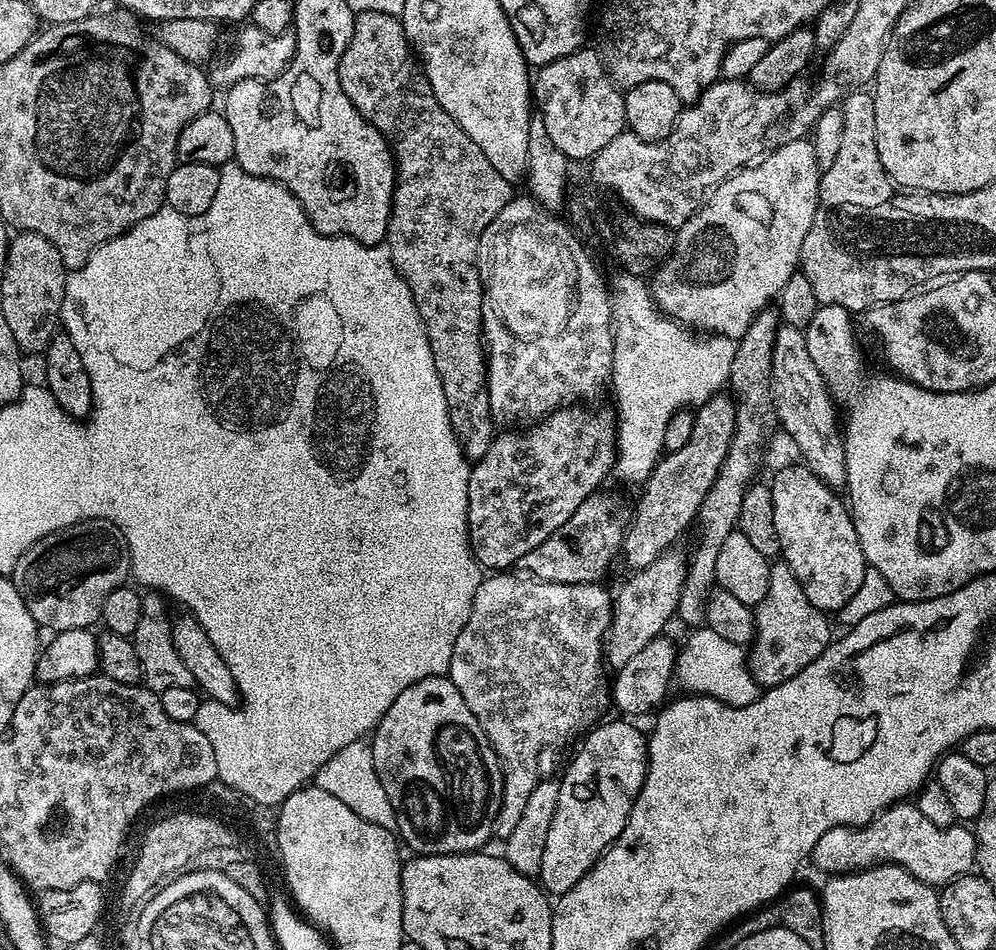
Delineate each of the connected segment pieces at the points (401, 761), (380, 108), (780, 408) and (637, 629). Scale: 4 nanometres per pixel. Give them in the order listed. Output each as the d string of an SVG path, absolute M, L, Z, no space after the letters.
M447 675L422 678L414 682L414 686L406 686L376 724L370 745L374 770L397 816L396 832L403 843L405 840L413 848L413 853L457 856L459 852L481 851L487 845L484 843L493 839L496 815L502 802L504 770L482 726L478 726L478 718L470 714L466 698L458 694L458 686L454 686Z
M357 12L354 34L340 59L338 78L342 82L342 90L346 94L346 98L350 98L350 102L356 107L358 114L362 114L362 118L366 118L366 122L374 125L388 139L388 145L392 147L392 155L396 157L396 189L392 195L392 213L388 219L386 247L388 253L392 255L392 264L406 282L406 286L416 303L418 314L424 323L424 329L430 342L430 350L434 354L434 366L438 370L438 378L442 382L442 390L446 394L446 406L448 407L448 417L452 423L452 432L456 436L460 451L463 452L465 460L469 462L481 460L486 454L486 450L490 450L492 445L494 421L490 410L490 398L488 397L488 361L485 359L484 327L482 326L484 287L480 281L478 242L482 238L482 230L486 230L486 226L490 226L490 222L494 222L494 218L498 218L502 214L502 206L506 206L514 198L514 185L506 182L506 178L502 178L502 174L498 174L498 170L494 170L490 158L486 158L486 154L482 154L482 150L478 150L474 138L470 138L470 134L466 134L462 130L462 126L458 126L458 122L454 122L454 118L450 118L450 114L446 114L446 110L442 110L438 98L434 98L434 90L430 86L428 77L424 74L423 67L418 63L417 53L406 38L404 22L401 17L378 14L377 12Z
M781 323L774 338L774 350L770 362L770 386L774 394L774 410L779 427L792 439L800 451L799 459L826 487L844 490L848 487L846 474L846 450L841 425L836 424L834 397L828 390L824 375L814 366L810 349L806 347L804 329Z
M669 550L650 562L650 566L631 573L632 577L621 586L620 593L617 591L614 596L612 625L608 627L604 642L607 667L609 664L612 670L619 670L626 666L626 662L630 662L630 658L638 654L638 650L645 648L655 636L665 631L668 619L676 616L687 569L685 557L680 557L676 550Z

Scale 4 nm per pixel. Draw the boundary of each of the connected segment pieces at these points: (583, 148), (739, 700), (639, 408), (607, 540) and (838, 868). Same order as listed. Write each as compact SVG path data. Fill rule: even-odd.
M577 50L566 58L558 58L543 65L534 76L534 104L542 122L546 122L546 134L569 160L591 160L626 128L621 89L608 77L599 55L588 51Z
M706 626L689 632L692 633L689 634L688 641L684 645L681 643L676 653L674 673L684 690L697 696L713 696L731 708L741 708L759 698L762 685L752 677L745 649L741 645L714 634L714 630Z
M616 272L608 280L614 341L610 388L616 391L614 476L640 486L662 459L666 422L676 412L705 404L728 384L736 341L719 334L694 333L661 311L639 277Z
M603 494L586 498L574 514L542 546L534 546L530 554L520 559L519 567L531 579L558 582L559 584L594 584L600 575L621 555L624 547L626 520L616 513L612 500Z
M901 802L885 808L879 816L875 816L870 823L859 828L831 828L818 838L810 857L810 864L813 864L820 872L827 874L843 874L845 872L862 872L865 868L874 868L877 864L897 864L914 878L918 878L924 884L943 886L963 876L976 863L976 837L973 829L968 826L953 826L943 828L934 826L922 815L915 803Z

